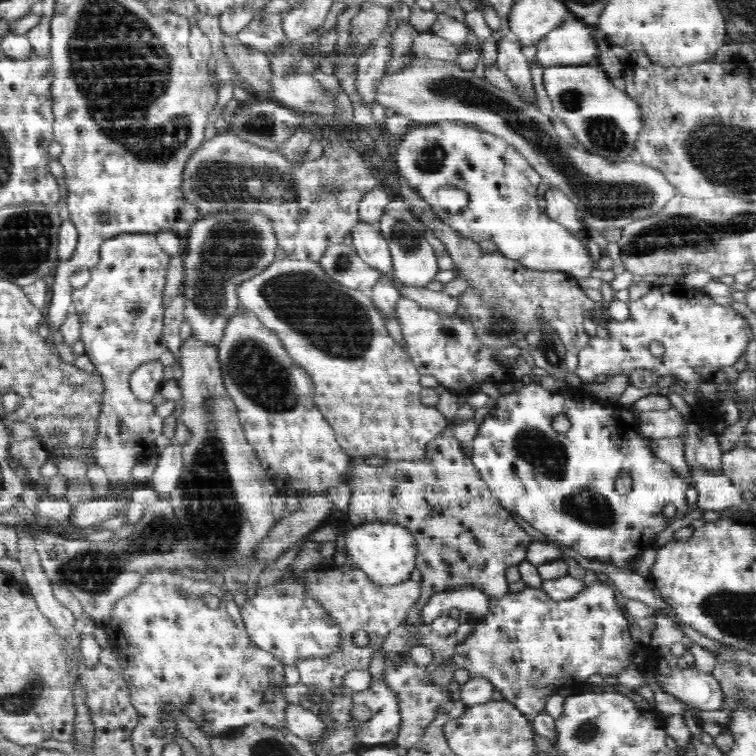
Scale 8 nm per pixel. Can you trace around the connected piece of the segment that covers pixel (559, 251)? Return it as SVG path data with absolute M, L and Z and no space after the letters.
M458 121L442 122L442 124L440 124L440 122L436 124L426 124L426 126L418 126L418 128L409 126L407 131L408 134L404 134L402 144L396 148L396 160L394 161L397 165L399 178L401 178L401 180L407 180L407 184L410 184L409 187L416 190L420 196L424 196L424 200L426 200L426 202L428 202L428 198L432 196L432 192L436 192L436 190L438 190L438 188L442 188L442 186L454 186L454 188L460 188L460 190L464 190L464 192L470 196L468 206L466 206L462 212L458 212L458 214L448 214L448 212L444 212L444 210L434 210L434 214L438 212L438 216L442 218L442 222L444 222L444 224L450 224L450 226L452 226L452 228L454 228L460 236L469 238L474 242L479 243L481 240L491 239L492 242L496 244L497 250L500 253L509 257L510 260L519 261L519 263L524 264L526 268L542 271L551 270L552 272L567 272L577 280L582 280L582 278L588 278L588 276L590 276L590 272L592 272L592 270L596 267L596 262L594 262L590 257L590 253L588 252L587 245L585 243L585 236L570 233L568 229L564 228L564 226L560 223L551 220L545 212L542 212L540 206L538 206L538 199L536 195L538 184L540 184L542 180L540 173L536 172L530 166L530 163L525 159L525 156L522 156L522 153L518 152L516 148L510 146L510 144L508 144L502 137L494 136L489 132L484 132L482 129L474 128L474 125L462 124Z

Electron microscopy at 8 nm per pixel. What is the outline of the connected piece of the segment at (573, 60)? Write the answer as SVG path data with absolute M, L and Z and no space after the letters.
M568 19L560 26L554 28L542 37L536 44L537 53L535 63L542 67L550 67L551 65L586 65L602 68L596 56L598 56L598 46L592 38L592 30L586 26L584 22Z

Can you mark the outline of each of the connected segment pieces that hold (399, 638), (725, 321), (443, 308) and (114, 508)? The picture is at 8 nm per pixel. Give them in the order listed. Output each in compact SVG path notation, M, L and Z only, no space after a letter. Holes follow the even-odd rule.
M469 621L459 625L459 629L450 636L443 637L436 634L431 625L422 623L421 625L400 625L394 628L383 642L382 650L385 658L391 655L398 655L398 652L409 654L416 646L426 646L433 652L432 668L437 668L440 658L444 652L451 652L470 632L474 632L474 621Z
M684 284L650 288L632 304L629 302L628 308L628 319L622 322L610 320L606 325L610 334L608 338L591 337L579 351L575 373L584 383L592 383L600 374L629 377L636 368L644 368L654 372L658 380L674 376L684 390L698 392L700 384L712 378L720 368L732 366L752 340L746 319L732 307L718 305L703 290ZM652 342L660 342L664 346L665 352L661 357L655 357L648 350Z
M396 281L401 296L406 296L417 302L424 308L430 308L436 312L445 312L445 316L454 316L458 308L459 297L448 296L443 291L432 291L425 286L410 286Z
M130 496L100 497L90 499L73 507L67 520L72 526L84 528L93 526L102 520L108 520L121 510L127 508Z

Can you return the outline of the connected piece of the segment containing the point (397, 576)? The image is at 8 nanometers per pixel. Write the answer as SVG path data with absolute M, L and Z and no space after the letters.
M374 521L356 525L343 537L342 548L354 565L386 589L410 580L410 574L416 568L418 551L415 538L400 524Z

